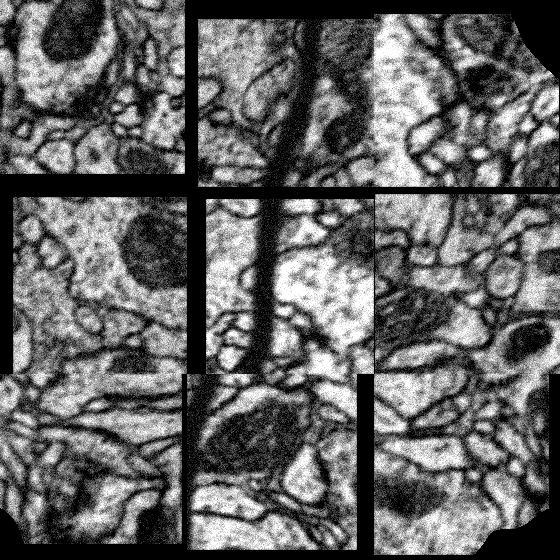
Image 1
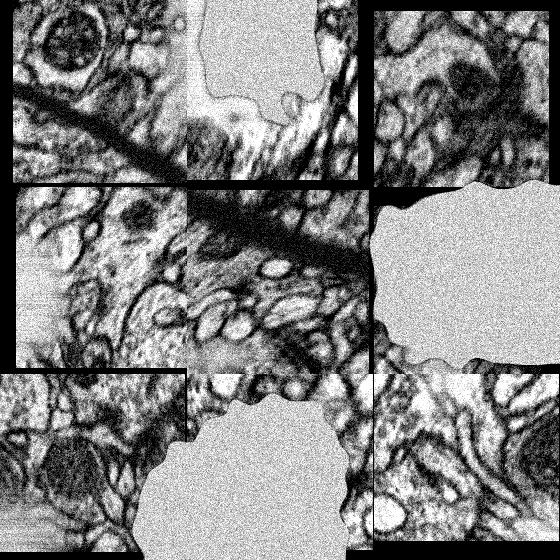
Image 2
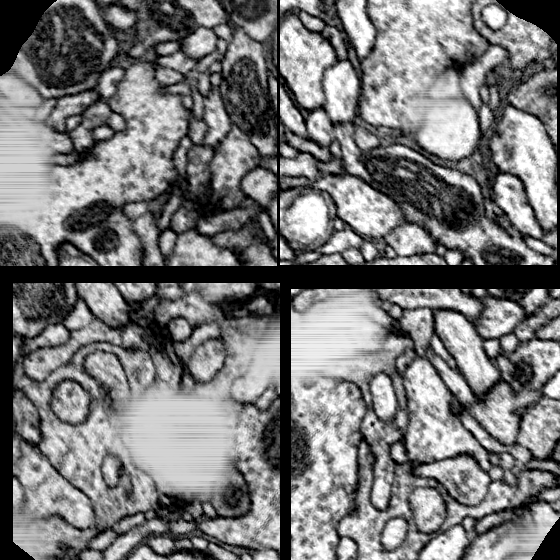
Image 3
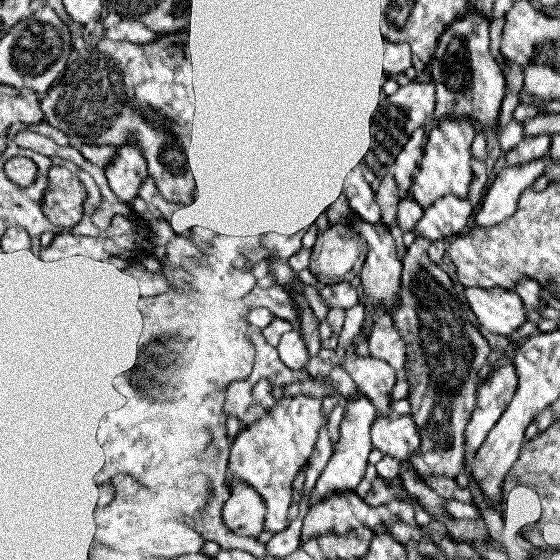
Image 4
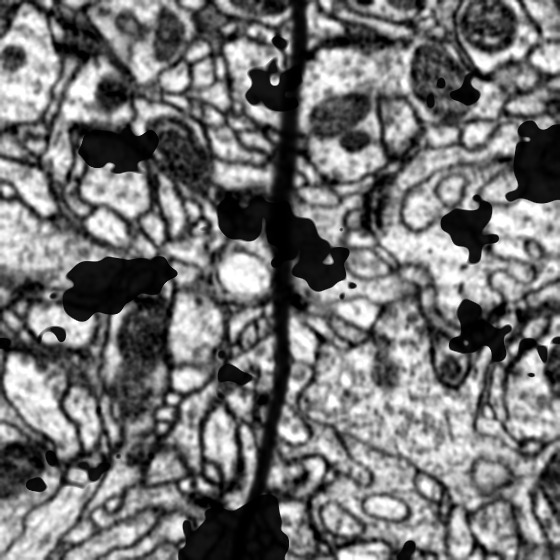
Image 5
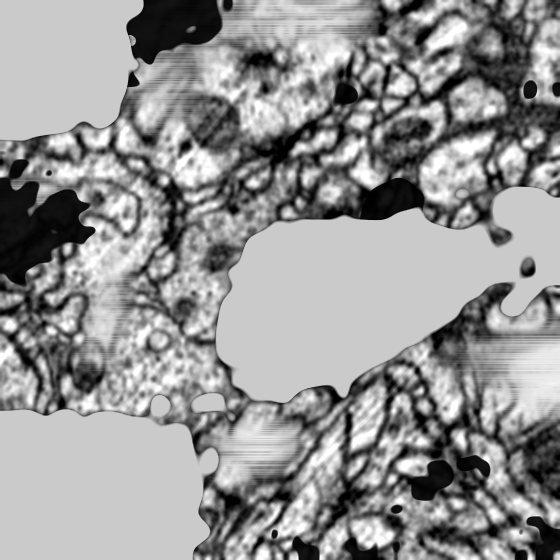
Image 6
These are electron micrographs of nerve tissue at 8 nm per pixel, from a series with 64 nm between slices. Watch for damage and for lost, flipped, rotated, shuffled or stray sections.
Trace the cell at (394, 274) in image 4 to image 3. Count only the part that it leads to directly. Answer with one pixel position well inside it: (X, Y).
(371, 213)

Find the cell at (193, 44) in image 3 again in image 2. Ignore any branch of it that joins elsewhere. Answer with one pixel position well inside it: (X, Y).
(390, 122)

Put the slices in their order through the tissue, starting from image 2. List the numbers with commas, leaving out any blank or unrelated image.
2, 6, 5, 3, 4, 1

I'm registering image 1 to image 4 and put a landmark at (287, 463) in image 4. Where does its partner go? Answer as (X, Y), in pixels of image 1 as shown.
(118, 379)

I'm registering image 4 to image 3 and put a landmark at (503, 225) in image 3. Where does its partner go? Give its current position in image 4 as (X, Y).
(468, 404)

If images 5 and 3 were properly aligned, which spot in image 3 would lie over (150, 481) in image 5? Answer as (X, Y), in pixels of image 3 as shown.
(530, 313)

